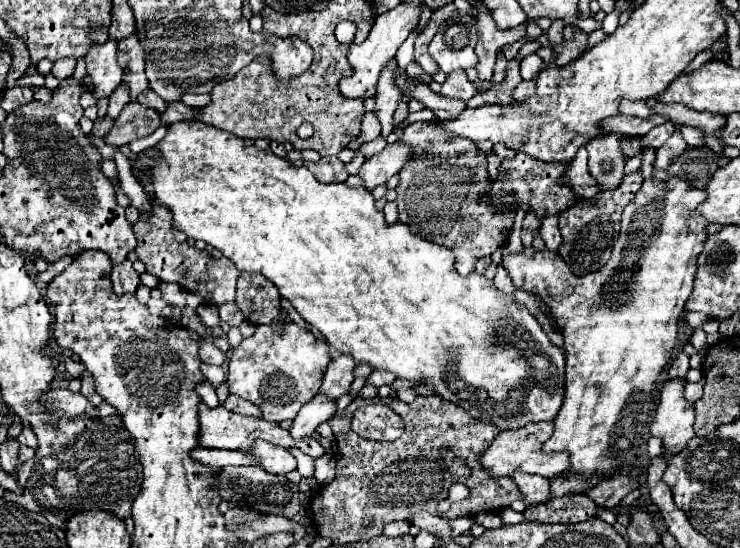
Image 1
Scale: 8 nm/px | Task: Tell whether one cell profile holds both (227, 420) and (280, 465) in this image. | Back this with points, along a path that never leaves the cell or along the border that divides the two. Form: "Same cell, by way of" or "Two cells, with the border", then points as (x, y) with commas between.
Two cells, with the border (244, 452), (253, 445), (253, 442), (255, 442), (256, 439), (263, 439), (264, 441), (268, 441), (268, 443), (272, 443), (272, 445), (287, 448)

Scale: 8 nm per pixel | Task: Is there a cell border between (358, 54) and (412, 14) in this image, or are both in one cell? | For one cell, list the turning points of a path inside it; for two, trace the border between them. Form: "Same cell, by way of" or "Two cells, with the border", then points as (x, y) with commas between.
Same cell, by way of (385, 32)

